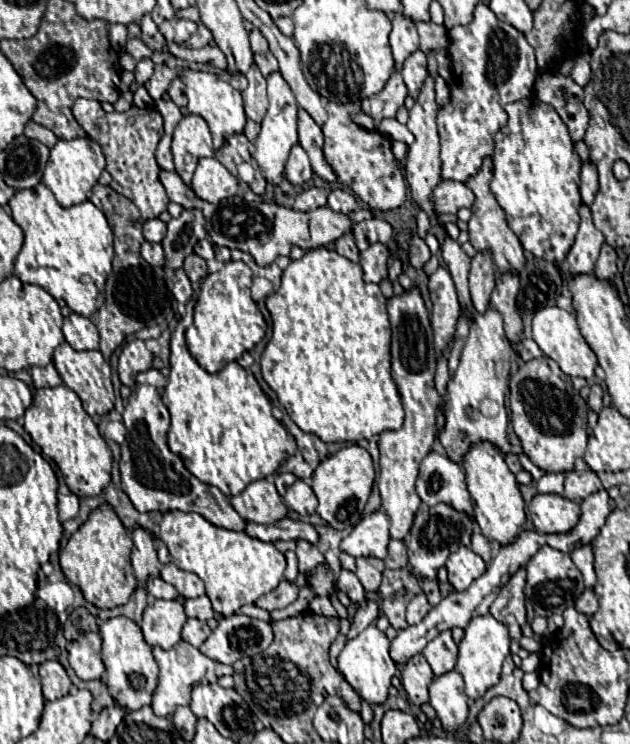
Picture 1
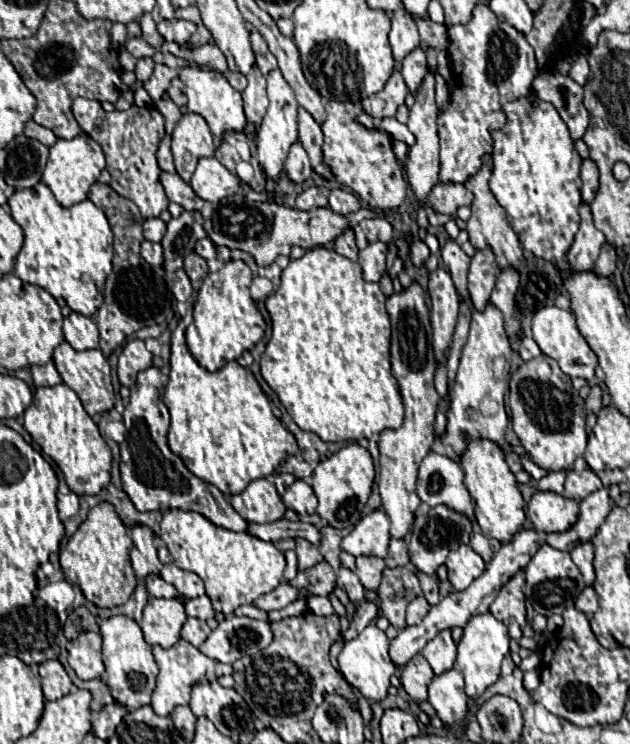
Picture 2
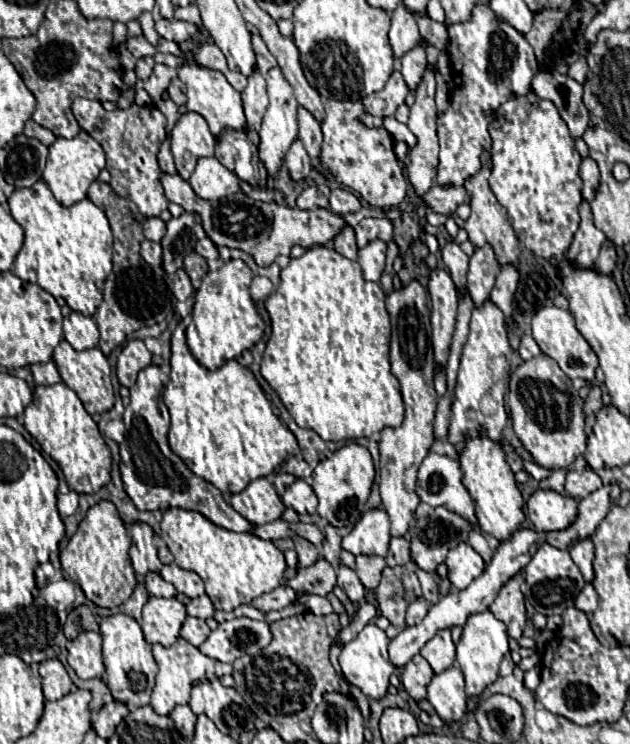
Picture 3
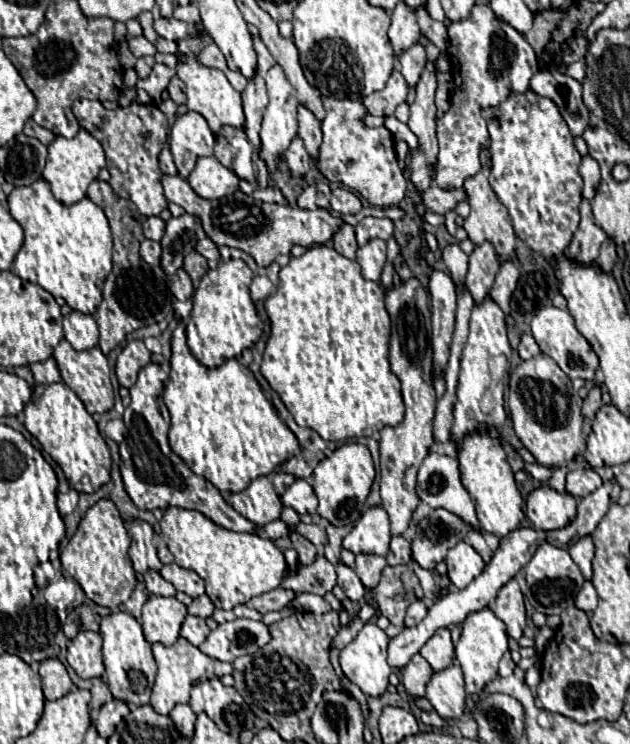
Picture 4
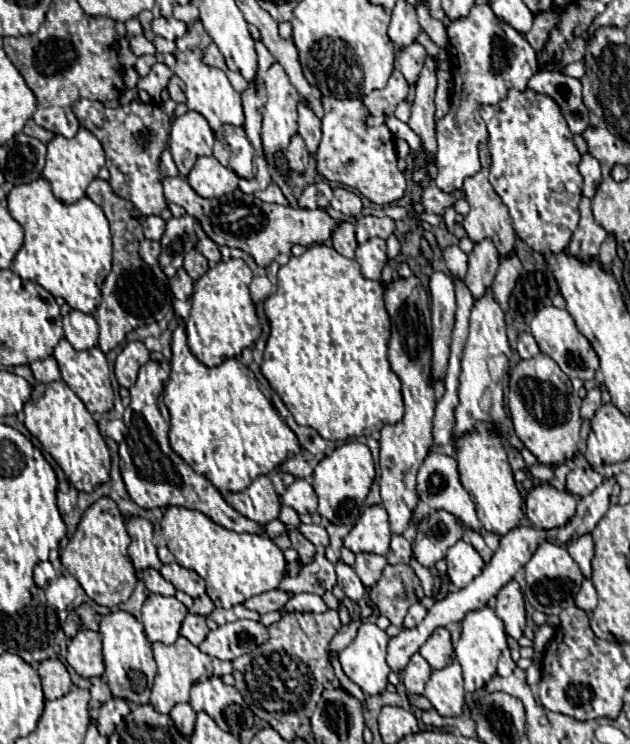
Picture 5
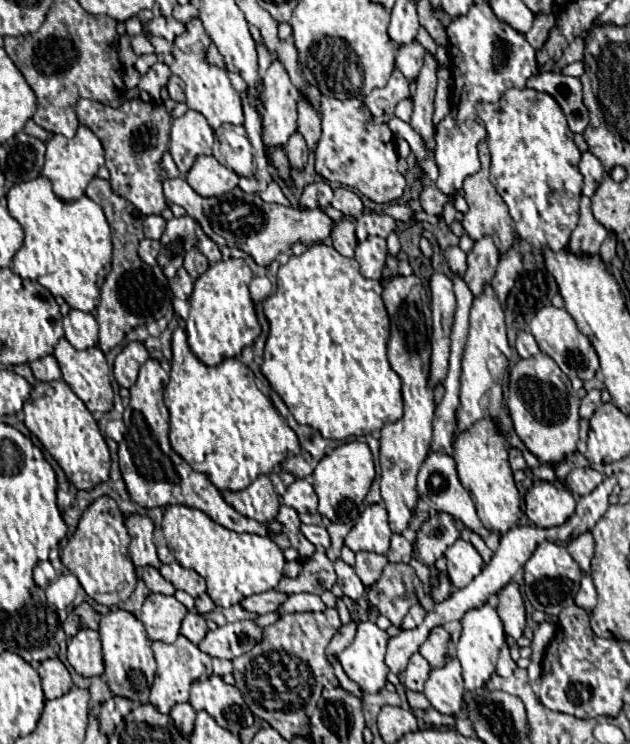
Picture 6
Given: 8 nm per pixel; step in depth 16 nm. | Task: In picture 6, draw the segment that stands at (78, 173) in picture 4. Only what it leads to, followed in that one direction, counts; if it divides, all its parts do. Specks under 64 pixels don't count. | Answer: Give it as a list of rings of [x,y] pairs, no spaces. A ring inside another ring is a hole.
[[[80,124],[74,138],[64,138],[60,134],[54,134],[44,144],[46,144],[46,160],[44,160],[42,174],[50,178],[56,196],[60,196],[66,202],[78,200],[80,196],[84,196],[86,186],[96,176],[98,168],[104,164],[104,150],[98,136],[88,126]]]

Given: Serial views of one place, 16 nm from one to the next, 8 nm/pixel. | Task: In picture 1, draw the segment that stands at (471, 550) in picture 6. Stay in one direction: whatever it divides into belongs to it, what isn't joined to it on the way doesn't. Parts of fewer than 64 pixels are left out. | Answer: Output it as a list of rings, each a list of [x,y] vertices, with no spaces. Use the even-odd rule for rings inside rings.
[[[460,546],[452,556],[446,560],[448,580],[456,590],[466,590],[478,576],[484,574],[486,564],[484,560],[472,552],[468,546]]]

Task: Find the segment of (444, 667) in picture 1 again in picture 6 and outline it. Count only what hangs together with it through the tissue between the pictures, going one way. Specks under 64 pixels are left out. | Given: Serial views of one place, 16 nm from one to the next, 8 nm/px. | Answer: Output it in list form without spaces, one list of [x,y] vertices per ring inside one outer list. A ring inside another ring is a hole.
[[[436,626],[420,646],[420,654],[430,662],[430,666],[444,664],[444,656],[448,654],[448,642],[450,634],[442,626]]]

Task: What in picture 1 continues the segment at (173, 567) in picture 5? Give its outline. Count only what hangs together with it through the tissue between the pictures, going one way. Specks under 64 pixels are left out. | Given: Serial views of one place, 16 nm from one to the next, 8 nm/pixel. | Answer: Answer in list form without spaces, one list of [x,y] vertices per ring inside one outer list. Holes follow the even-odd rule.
[[[166,564],[160,570],[160,576],[168,584],[172,584],[184,598],[198,598],[198,596],[204,594],[204,582],[196,574],[186,572],[186,570],[180,570],[174,564]]]

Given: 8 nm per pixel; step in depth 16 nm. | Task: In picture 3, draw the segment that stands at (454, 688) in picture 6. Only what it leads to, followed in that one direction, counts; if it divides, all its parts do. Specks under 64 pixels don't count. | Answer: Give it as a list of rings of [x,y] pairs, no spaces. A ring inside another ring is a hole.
[[[452,666],[442,674],[434,674],[426,692],[428,702],[434,706],[434,710],[442,720],[452,722],[464,716],[466,692],[464,692],[464,678],[458,666]]]

